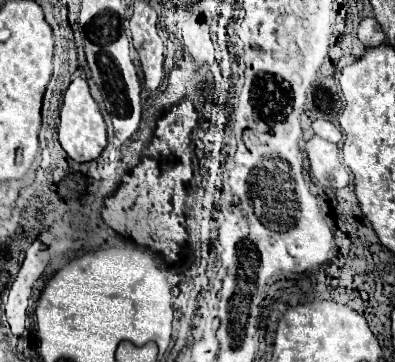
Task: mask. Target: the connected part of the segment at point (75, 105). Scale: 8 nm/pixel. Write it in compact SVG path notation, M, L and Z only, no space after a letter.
M84 78L72 80L68 90L64 92L64 104L60 110L60 126L58 126L58 140L64 152L76 162L90 162L96 160L106 148L106 124L98 110L98 104L90 96L88 84Z

